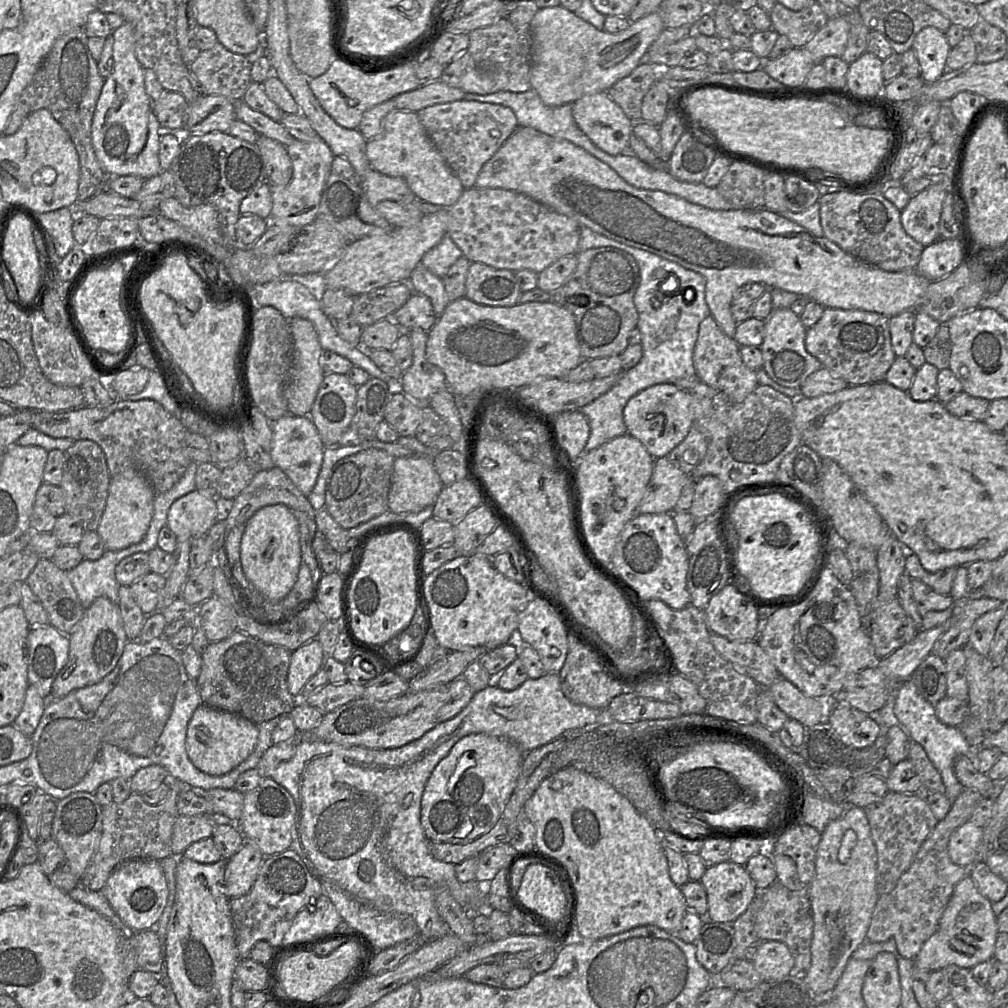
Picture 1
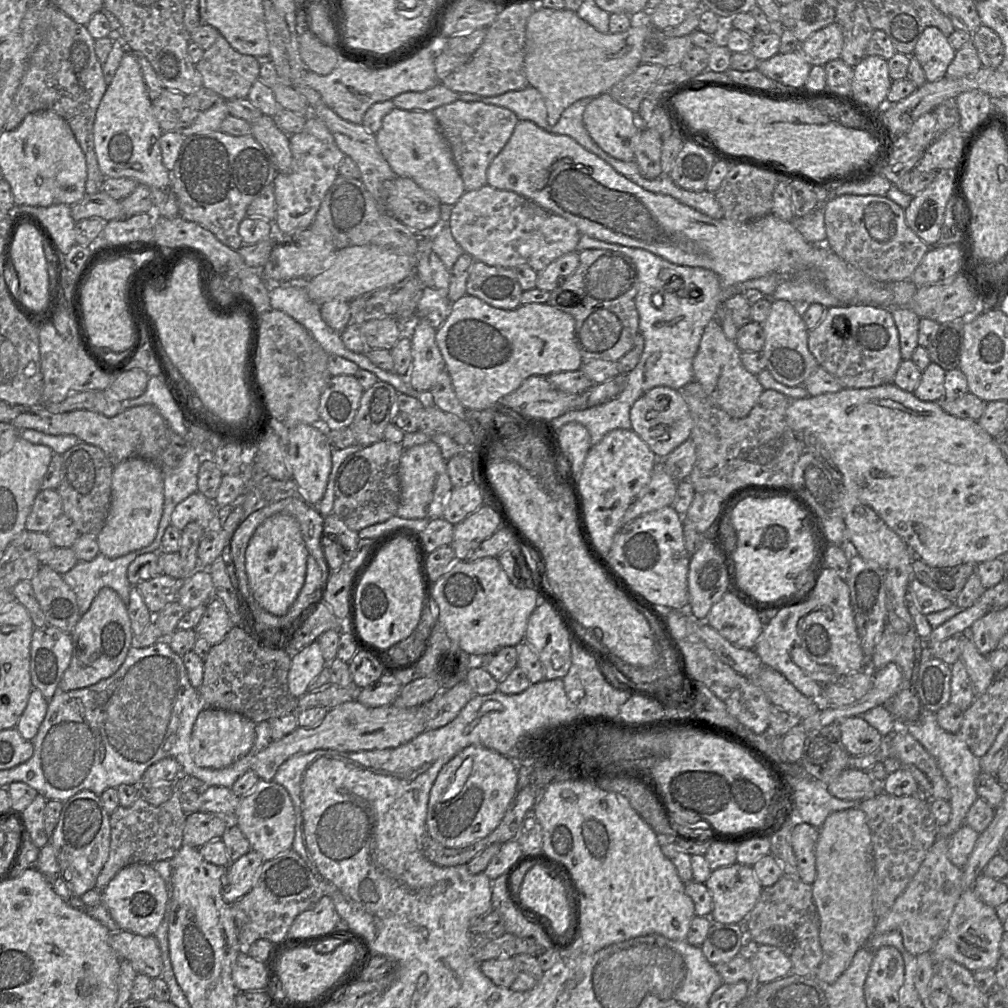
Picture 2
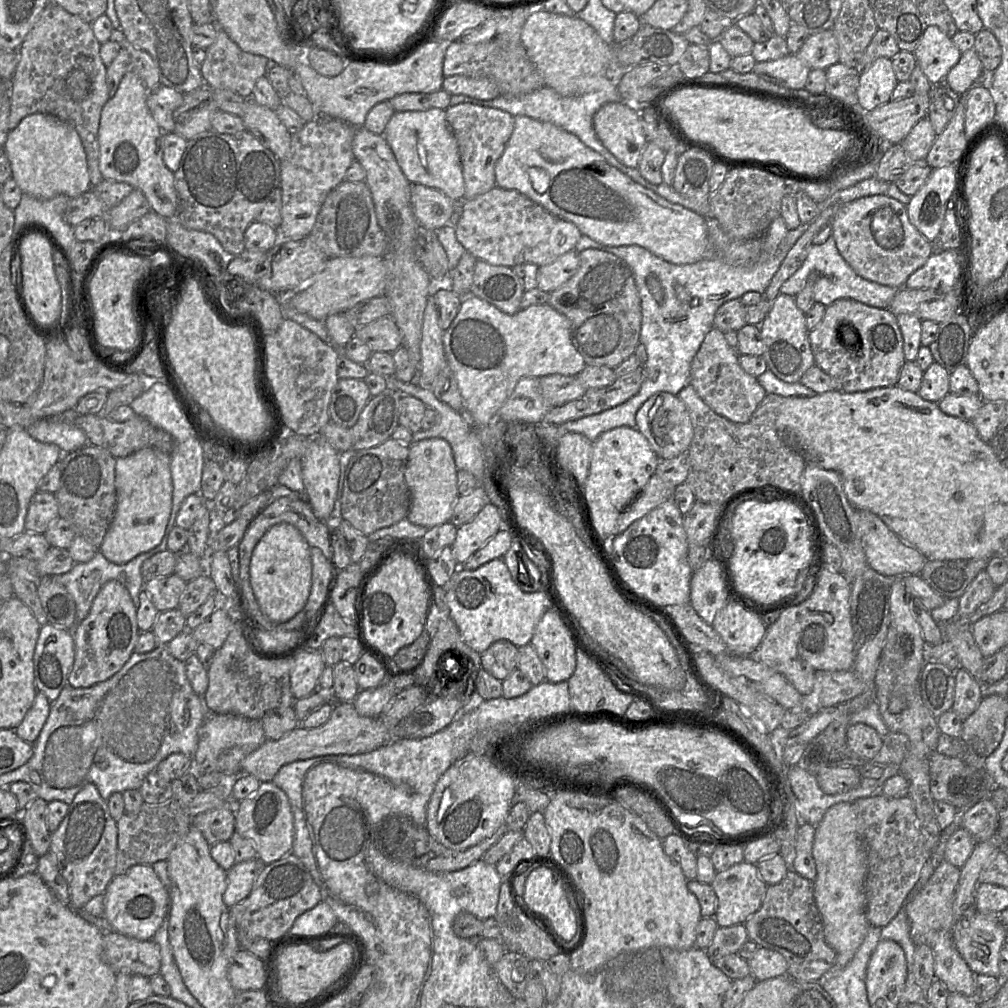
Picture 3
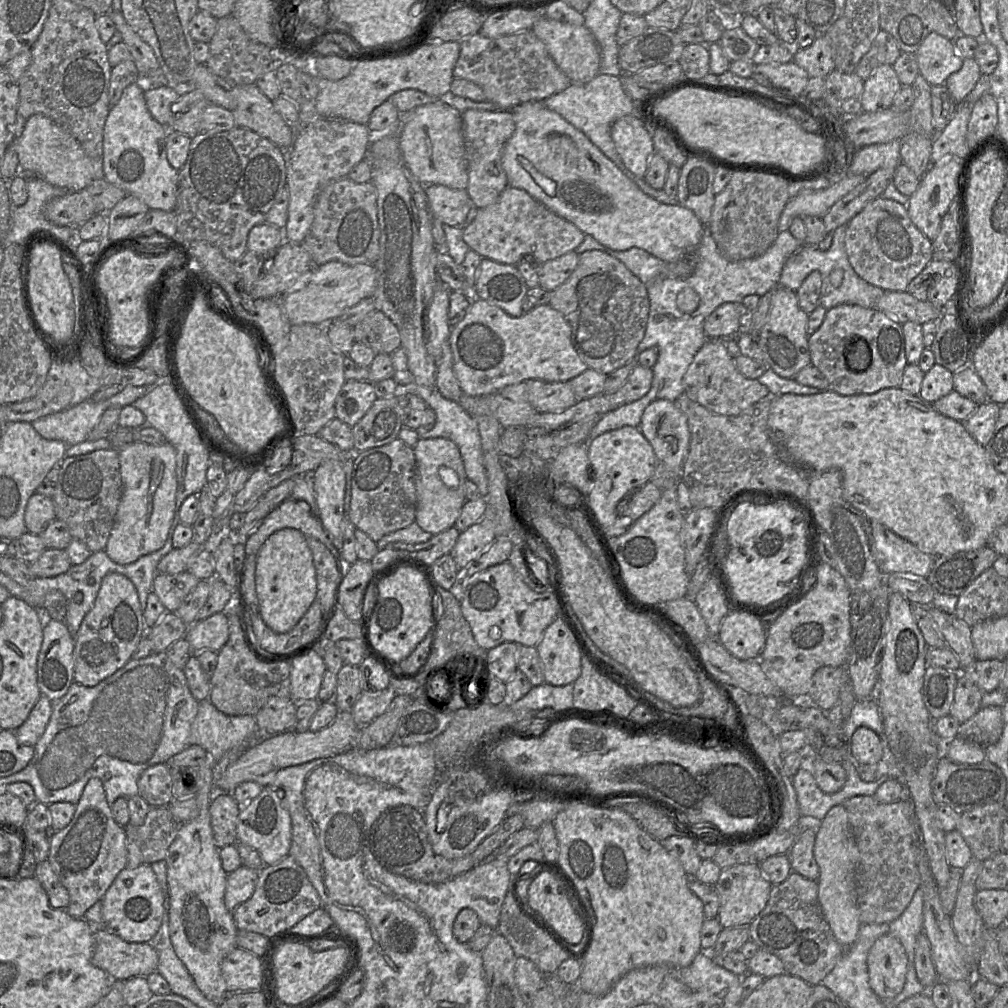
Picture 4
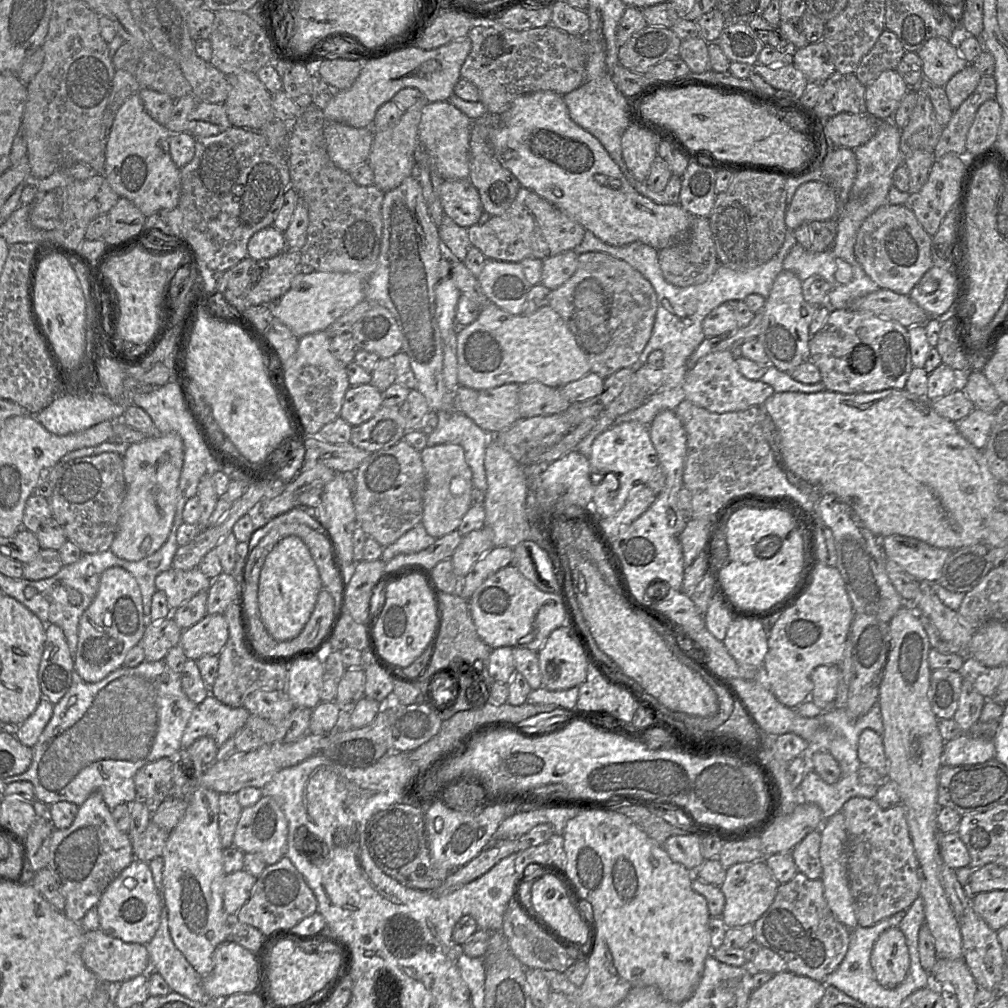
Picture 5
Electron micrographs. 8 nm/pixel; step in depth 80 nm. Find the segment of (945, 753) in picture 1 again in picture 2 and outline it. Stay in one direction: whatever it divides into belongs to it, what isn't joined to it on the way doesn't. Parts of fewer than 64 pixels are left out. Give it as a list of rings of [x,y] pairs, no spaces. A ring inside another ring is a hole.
[[[922,709],[919,718],[915,722],[903,723],[899,724],[899,726],[921,743],[927,752],[934,757],[947,781],[950,792],[951,814],[949,822],[945,826],[938,828],[938,837],[950,839],[965,824],[965,817],[969,808],[978,799],[975,780],[982,771],[980,759],[969,750],[958,733],[952,734],[943,730],[937,722],[935,713],[927,709]]]

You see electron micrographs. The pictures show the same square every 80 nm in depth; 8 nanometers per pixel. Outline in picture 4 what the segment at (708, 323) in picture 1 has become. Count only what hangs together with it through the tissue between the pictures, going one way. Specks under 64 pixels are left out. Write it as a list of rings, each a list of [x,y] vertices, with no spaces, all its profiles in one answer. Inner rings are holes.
[[[707,338],[694,356],[684,376],[684,392],[688,397],[715,414],[737,416],[770,395],[769,389],[757,379],[745,377],[728,353],[725,339]]]

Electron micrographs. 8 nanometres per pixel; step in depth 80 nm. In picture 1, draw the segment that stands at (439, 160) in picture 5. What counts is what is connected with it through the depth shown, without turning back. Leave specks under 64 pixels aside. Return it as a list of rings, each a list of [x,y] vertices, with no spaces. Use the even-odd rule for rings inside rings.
[[[396,109],[389,113],[382,122],[380,133],[373,139],[367,139],[366,156],[372,169],[402,178],[417,197],[430,204],[449,209],[465,190],[429,138],[416,112]]]

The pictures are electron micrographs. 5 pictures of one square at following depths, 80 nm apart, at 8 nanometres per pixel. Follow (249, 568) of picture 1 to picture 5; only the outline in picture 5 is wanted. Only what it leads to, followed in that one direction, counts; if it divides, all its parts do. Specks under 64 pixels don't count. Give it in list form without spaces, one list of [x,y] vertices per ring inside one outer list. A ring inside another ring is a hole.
[[[295,535],[280,540],[267,555],[259,580],[259,609],[269,634],[277,641],[296,638],[307,625],[321,590],[319,570],[304,541]]]

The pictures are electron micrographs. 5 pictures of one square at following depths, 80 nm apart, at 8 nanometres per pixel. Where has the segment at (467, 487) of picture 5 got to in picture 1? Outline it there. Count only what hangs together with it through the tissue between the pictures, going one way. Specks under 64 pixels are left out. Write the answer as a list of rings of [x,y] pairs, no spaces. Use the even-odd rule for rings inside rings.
[[[395,458],[388,496],[389,510],[397,514],[417,513],[433,507],[444,486],[431,458]]]

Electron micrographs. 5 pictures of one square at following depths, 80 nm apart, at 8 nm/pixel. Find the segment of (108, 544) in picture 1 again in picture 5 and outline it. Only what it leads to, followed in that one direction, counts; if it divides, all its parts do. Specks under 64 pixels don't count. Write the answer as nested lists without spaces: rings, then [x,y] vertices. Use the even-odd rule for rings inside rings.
[[[178,433],[154,435],[131,444],[122,457],[126,495],[109,550],[121,559],[139,561],[158,551],[172,529],[184,460],[183,440]]]

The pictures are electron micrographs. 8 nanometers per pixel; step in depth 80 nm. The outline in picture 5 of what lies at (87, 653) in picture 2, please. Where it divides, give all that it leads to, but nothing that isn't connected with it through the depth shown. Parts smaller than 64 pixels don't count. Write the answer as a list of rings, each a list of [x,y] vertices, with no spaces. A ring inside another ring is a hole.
[[[120,566],[106,569],[93,602],[80,618],[75,672],[84,681],[96,683],[125,667],[126,655],[142,640],[146,627],[142,594],[135,577]]]

